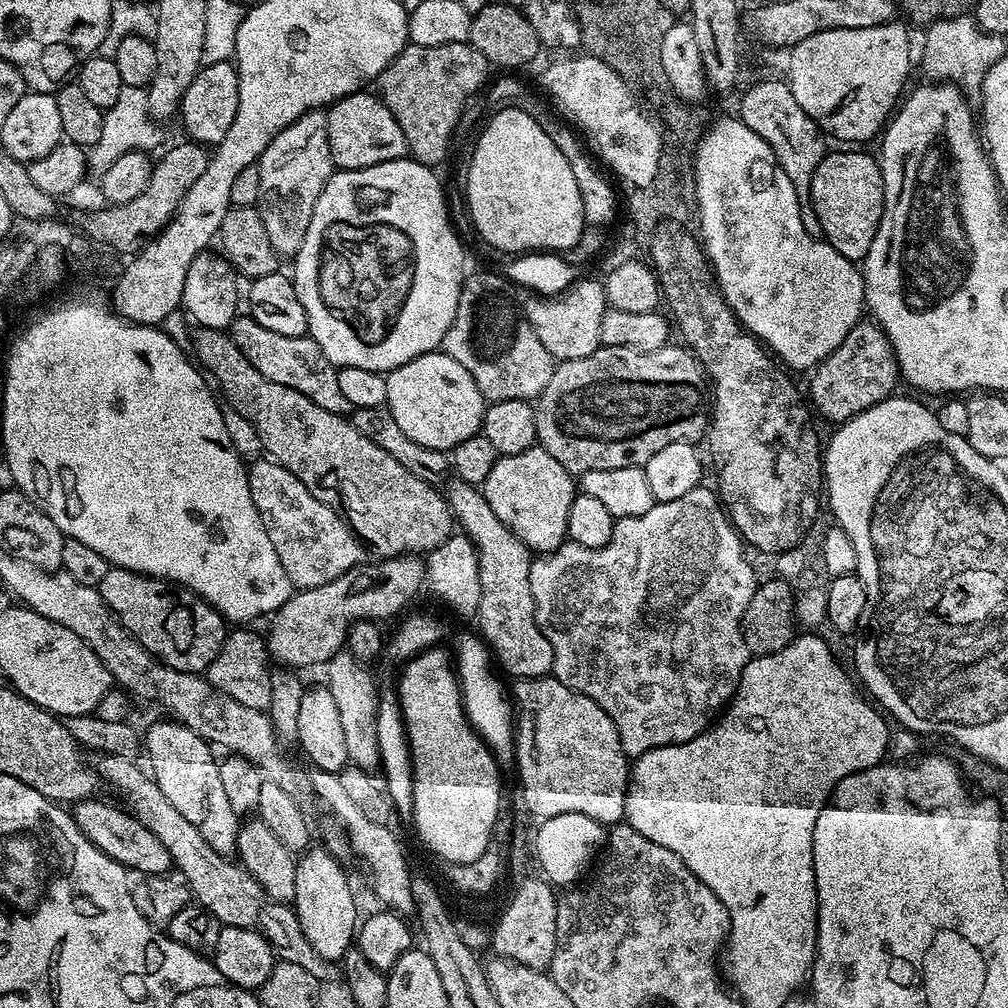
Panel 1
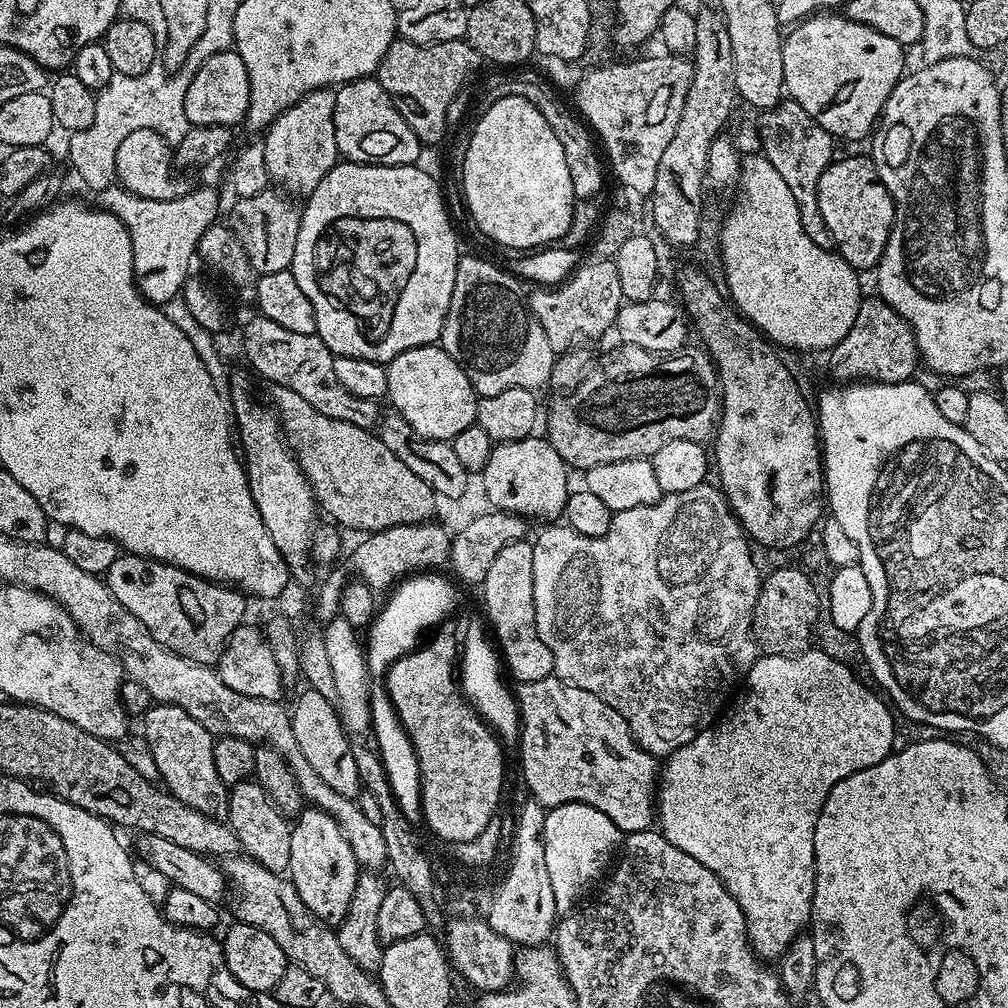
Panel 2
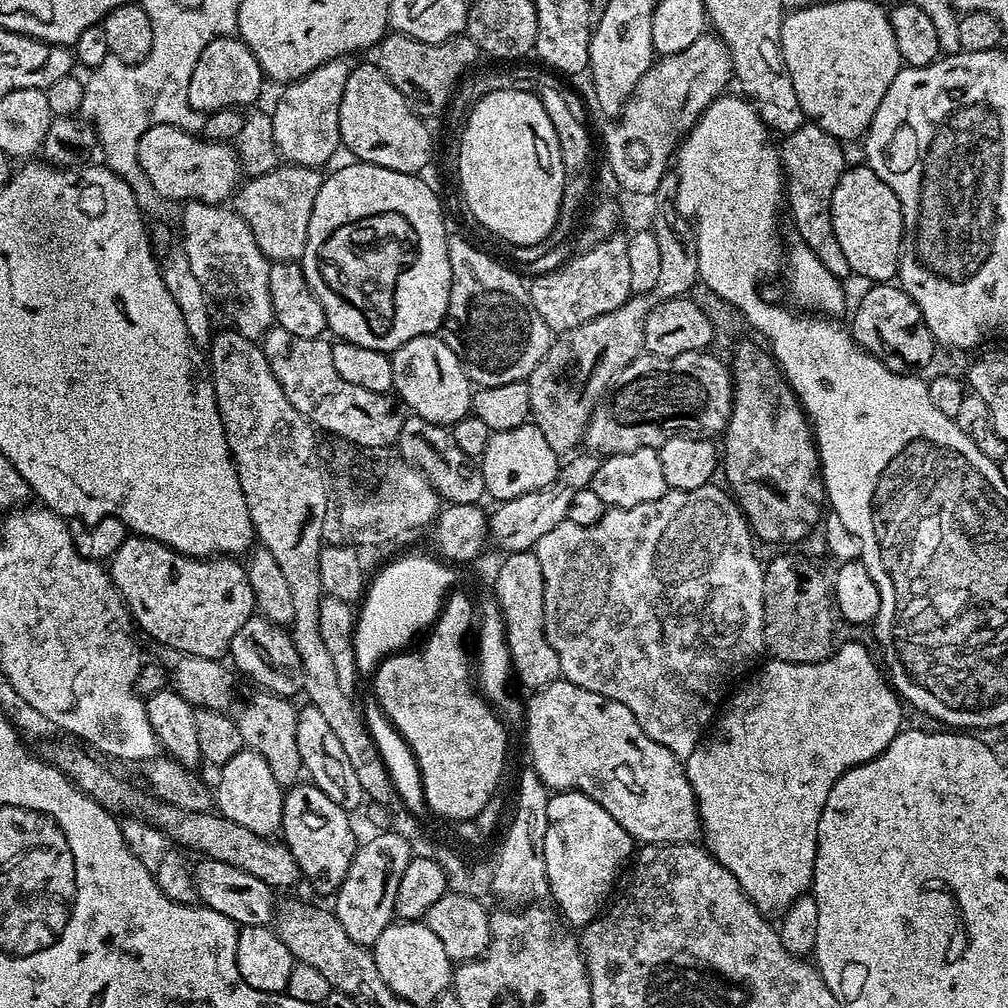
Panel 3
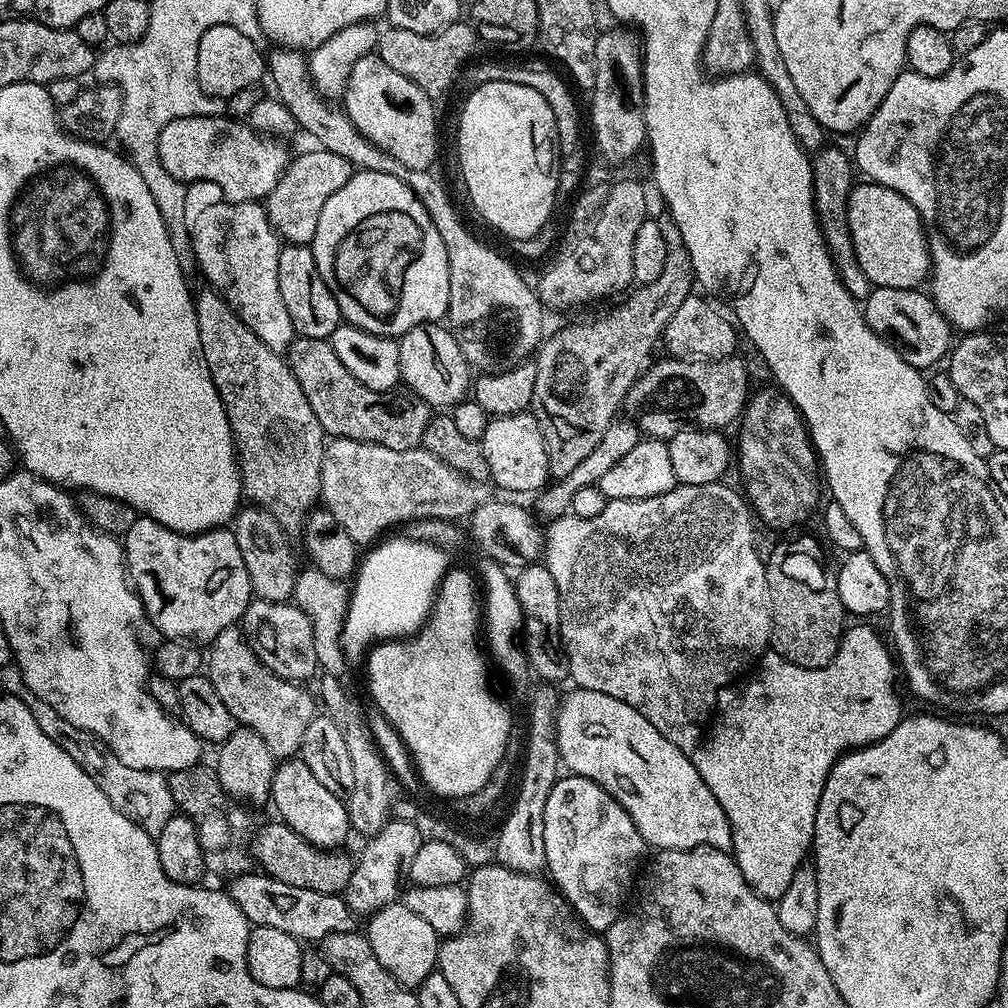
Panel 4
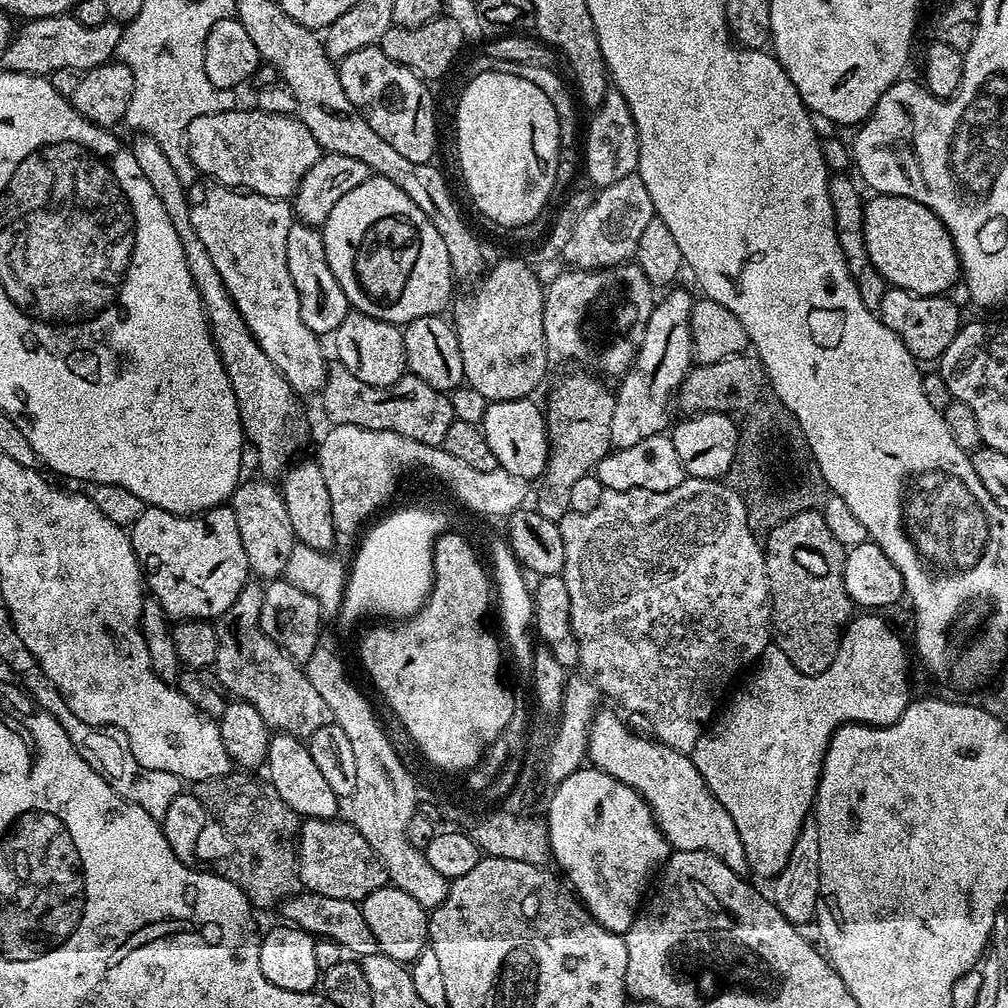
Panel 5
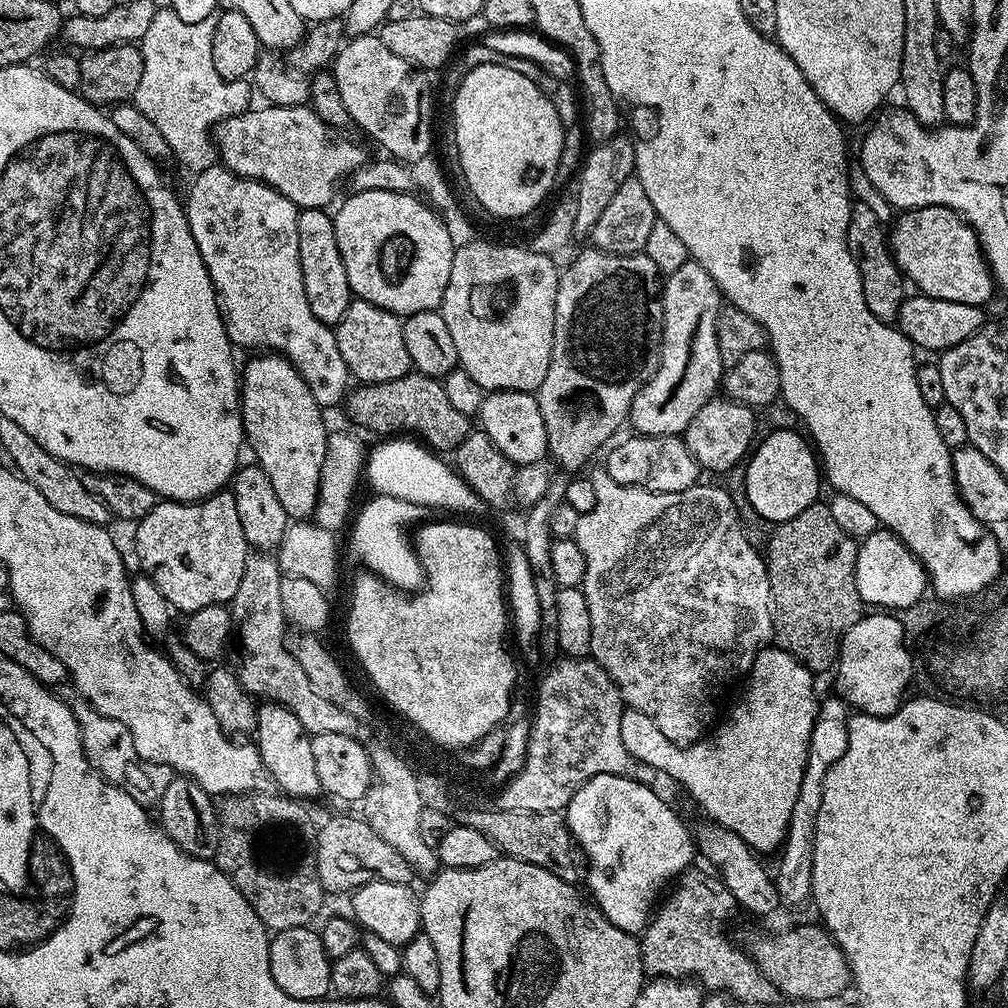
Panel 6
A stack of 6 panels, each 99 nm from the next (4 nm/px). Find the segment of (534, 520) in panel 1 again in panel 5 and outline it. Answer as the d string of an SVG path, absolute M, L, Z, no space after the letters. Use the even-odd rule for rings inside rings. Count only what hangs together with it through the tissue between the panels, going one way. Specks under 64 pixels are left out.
M535 399L498 400L489 403L482 431L497 465L514 475L521 482L535 481L543 476L544 467L548 464L548 429L546 416L535 404Z

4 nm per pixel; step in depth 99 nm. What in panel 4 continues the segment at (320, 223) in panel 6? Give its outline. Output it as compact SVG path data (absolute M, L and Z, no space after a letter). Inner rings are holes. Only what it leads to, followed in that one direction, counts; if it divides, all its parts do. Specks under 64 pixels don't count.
M285 243L278 256L278 290L282 293L282 302L286 302L286 311L290 314L293 329L300 336L328 340L340 323L342 317L334 294L322 282L318 274L318 262L307 244Z

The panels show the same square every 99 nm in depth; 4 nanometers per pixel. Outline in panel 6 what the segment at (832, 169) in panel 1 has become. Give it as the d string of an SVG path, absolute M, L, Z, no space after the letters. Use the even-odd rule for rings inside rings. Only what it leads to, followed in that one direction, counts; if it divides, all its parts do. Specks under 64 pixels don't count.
M925 204L923 208L909 208L901 211L890 224L890 249L892 259L903 272L905 281L909 285L916 284L917 293L949 302L981 306L987 305L987 300L991 298L992 292L994 293L992 272L980 248L980 239L970 224L946 206Z

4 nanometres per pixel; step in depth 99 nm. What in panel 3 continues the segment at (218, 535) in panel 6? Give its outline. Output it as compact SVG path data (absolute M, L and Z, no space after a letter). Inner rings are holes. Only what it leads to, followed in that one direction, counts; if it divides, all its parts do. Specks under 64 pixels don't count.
M130 534L110 561L112 585L132 611L136 624L152 640L173 648L173 653L220 660L229 655L234 634L256 612L256 595L248 581L248 569L236 558L183 556L154 538Z

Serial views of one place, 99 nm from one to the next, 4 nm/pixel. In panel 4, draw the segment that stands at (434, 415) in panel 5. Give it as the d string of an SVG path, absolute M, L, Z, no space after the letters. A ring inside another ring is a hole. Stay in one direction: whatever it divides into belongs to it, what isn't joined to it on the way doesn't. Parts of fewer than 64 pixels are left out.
M305 336L293 339L286 353L286 359L294 378L298 378L298 386L302 386L302 394L306 394L306 402L310 402L310 410L314 410L314 418L318 418L318 422L324 427L329 437L356 439L363 443L380 443L391 450L406 451L421 447L426 426L434 415L433 409L422 398L413 396L404 390L375 392L362 386L362 382L358 382L354 374L350 374L346 366L342 366L342 362L338 362L338 354L334 354L328 340L306 338Z

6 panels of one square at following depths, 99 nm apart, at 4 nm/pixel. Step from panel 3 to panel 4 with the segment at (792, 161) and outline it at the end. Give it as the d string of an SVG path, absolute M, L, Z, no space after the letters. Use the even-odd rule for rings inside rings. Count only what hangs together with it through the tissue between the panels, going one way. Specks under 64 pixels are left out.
M825 146L811 157L812 177L814 178L814 206L816 207L816 217L820 223L820 229L824 235L824 241L828 247L830 258L836 267L836 279L846 286L846 290L858 302L868 299L874 285L870 278L858 266L858 256L854 254L854 244L850 238L850 226L848 225L848 199L854 187L852 172L854 164L840 148Z

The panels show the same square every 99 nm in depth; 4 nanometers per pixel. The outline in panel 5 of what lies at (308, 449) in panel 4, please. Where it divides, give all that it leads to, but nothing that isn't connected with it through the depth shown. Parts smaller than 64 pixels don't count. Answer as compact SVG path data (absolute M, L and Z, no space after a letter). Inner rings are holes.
M136 134L133 137L133 140L130 141L130 147L134 158L138 162L138 170L142 170L146 182L150 182L150 187L154 189L154 194L158 194L158 202L162 202L162 207L166 209L166 214L170 217L170 223L173 224L174 230L178 233L178 242L182 242L182 254L186 254L186 266L190 266L194 286L202 298L208 327L212 330L212 341L218 350L222 366L230 378L232 389L236 395L238 410L240 411L240 424L244 427L247 443L251 447L252 444L256 447L256 456L260 459L260 468L265 472L261 473L268 478L274 478L272 476L276 475L276 477L279 477L293 463L294 457L292 455L299 450L300 443L304 440L304 424L300 421L301 397L292 389L290 382L286 382L286 378L282 378L282 374L274 366L274 362L270 362L270 358L266 358L262 348L248 333L248 327L238 310L238 306L234 306L234 302L228 296L226 286L222 282L222 274L218 274L218 269L214 267L210 254L206 254L206 246L202 246L202 238L198 238L198 234L194 230L190 199L188 200L187 196L189 193L182 182L178 180L169 158L166 158L166 154L156 140L143 134Z

